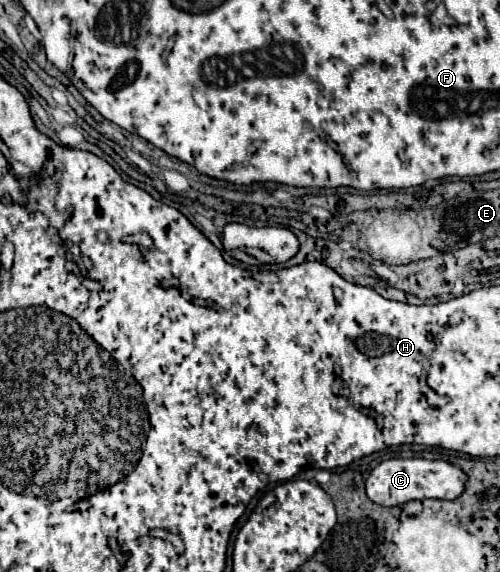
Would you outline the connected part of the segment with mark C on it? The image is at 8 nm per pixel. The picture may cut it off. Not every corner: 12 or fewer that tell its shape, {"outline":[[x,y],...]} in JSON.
{"outline":[[387,459],[367,479],[379,505],[457,499],[467,475],[449,461]]}

